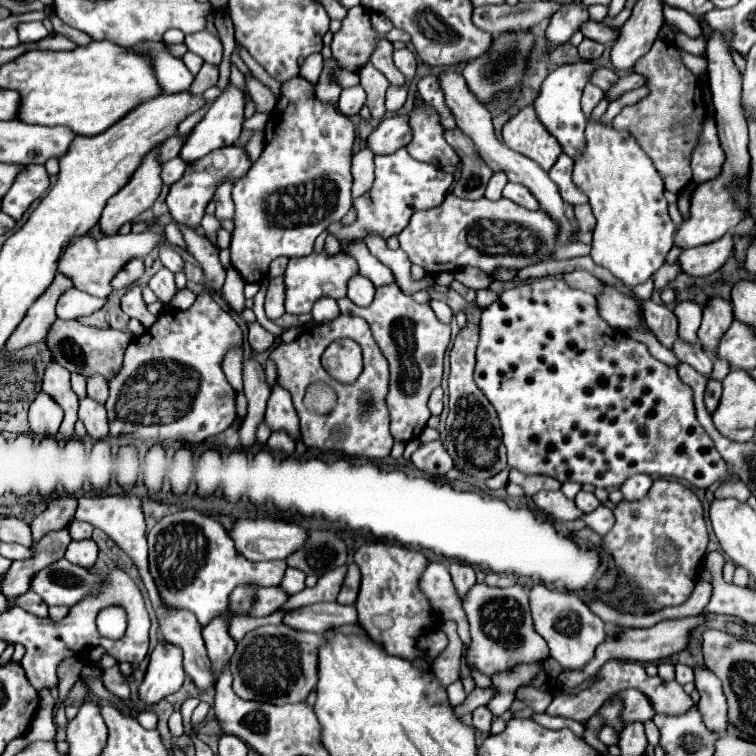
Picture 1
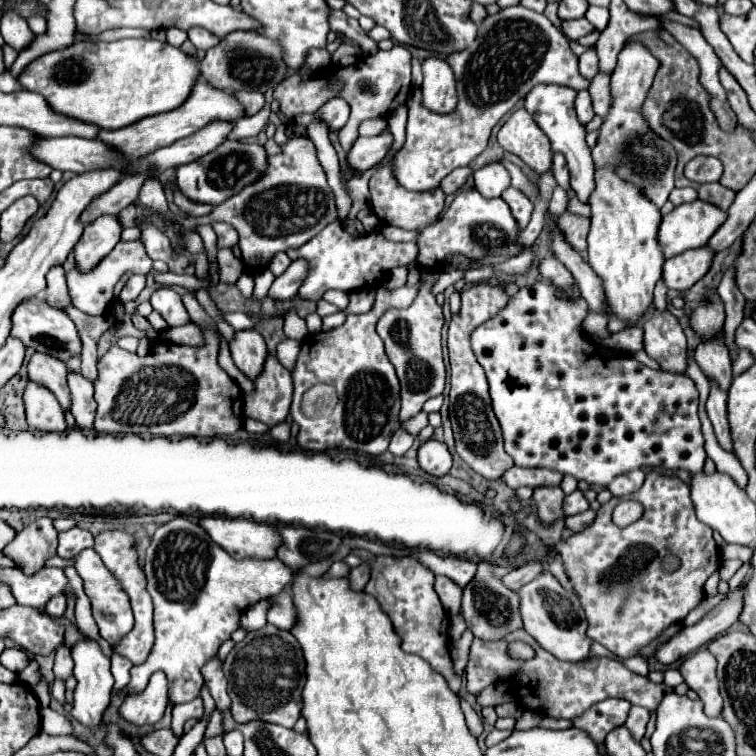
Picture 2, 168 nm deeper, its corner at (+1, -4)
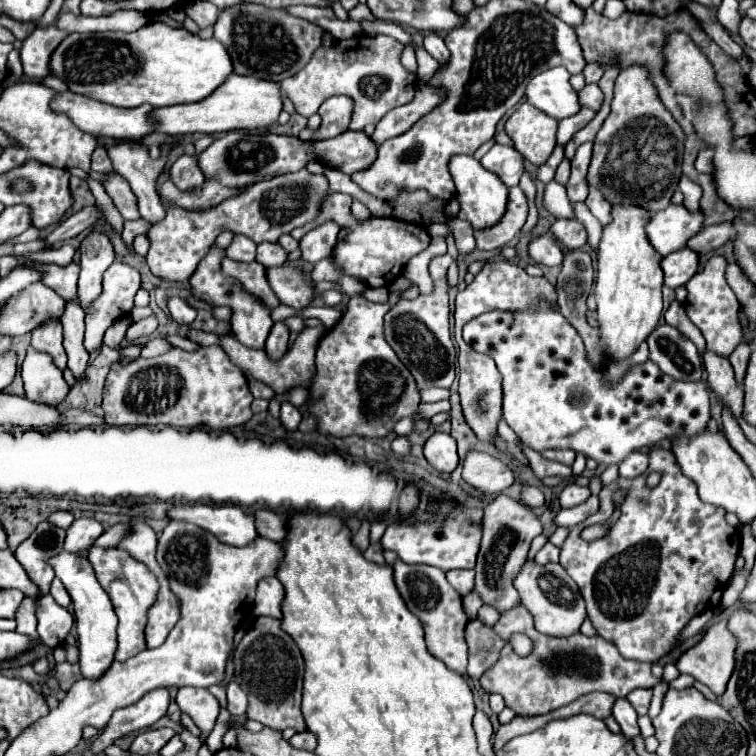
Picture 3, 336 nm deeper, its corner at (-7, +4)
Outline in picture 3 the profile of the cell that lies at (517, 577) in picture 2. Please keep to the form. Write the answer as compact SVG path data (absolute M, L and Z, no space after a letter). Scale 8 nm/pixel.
M546 542L546 544L542 546L542 550L538 550L534 562L540 564L540 566L544 566L544 564L548 564L548 562L558 562L558 558L560 558L560 550L558 550L554 544Z

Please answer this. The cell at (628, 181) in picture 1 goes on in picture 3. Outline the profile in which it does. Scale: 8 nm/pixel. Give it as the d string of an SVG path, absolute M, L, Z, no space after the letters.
M630 204L612 206L612 222L602 228L598 244L598 274L594 282L594 296L598 302L600 344L612 358L630 356L642 340L656 328L662 316L662 256L648 244L644 232L650 212L632 208Z

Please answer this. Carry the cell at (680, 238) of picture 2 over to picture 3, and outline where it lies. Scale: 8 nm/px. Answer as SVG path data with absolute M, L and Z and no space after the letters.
M670 204L666 210L652 214L646 232L650 244L662 256L682 250L686 242L704 228L704 212L688 212L682 204Z

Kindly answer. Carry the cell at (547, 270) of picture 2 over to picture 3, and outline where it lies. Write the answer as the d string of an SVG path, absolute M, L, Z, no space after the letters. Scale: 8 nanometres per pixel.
M544 234L544 236L538 236L538 238L532 238L530 246L528 246L528 254L534 258L536 264L542 264L542 266L560 266L562 264L562 252L560 248L552 242L550 234Z

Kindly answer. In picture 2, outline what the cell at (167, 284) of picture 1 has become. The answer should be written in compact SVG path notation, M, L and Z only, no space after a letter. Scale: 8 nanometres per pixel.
M158 288L154 294L152 294L152 300L150 300L152 308L168 322L170 328L174 326L184 326L190 322L190 316L182 304L182 298L180 294L176 294L172 288Z

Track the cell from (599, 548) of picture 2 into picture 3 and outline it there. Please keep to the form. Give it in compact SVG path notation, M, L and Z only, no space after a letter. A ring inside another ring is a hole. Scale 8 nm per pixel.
M652 448L650 466L642 476L634 480L618 478L614 484L602 488L598 498L600 510L570 530L560 552L560 564L578 584L586 600L588 618L594 624L598 636L612 642L624 658L638 662L656 662L674 648L680 630L694 616L720 604L722 592L728 586L734 562L740 552L740 532L726 524L722 508L704 504L698 498L696 484L682 474L674 454L662 448ZM650 472L662 474L660 484L654 488L646 484ZM616 490L624 492L624 500L620 504L614 502ZM616 508L620 510L620 518L612 524L608 536L594 542L584 542L580 538L582 528L608 520Z

